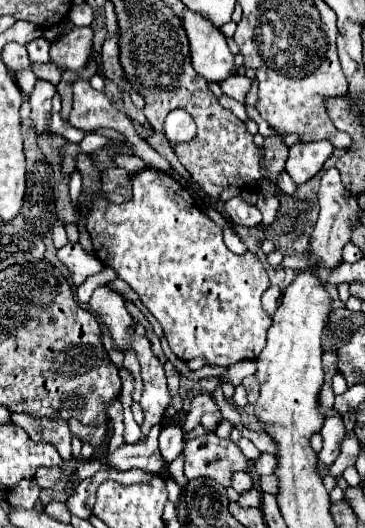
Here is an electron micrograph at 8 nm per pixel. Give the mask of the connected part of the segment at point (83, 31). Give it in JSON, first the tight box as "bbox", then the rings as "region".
{"bbox":[50,28,92,70],"region":[[[72,28],[60,38],[56,38],[50,46],[50,62],[54,62],[60,70],[78,70],[88,64],[88,56],[92,50],[92,28]]]}

